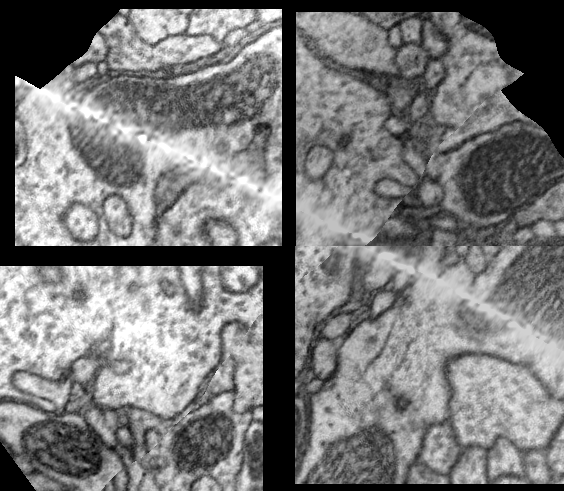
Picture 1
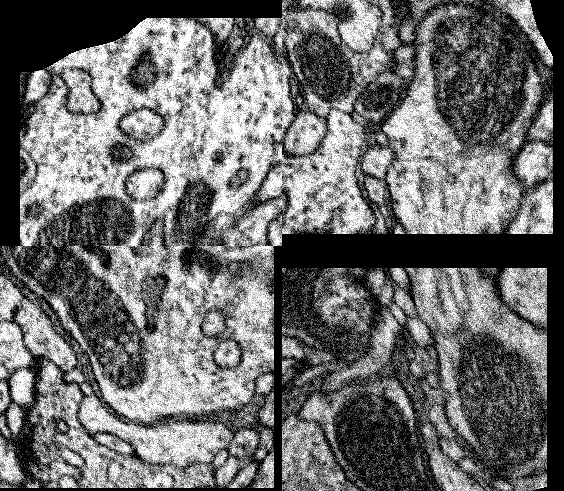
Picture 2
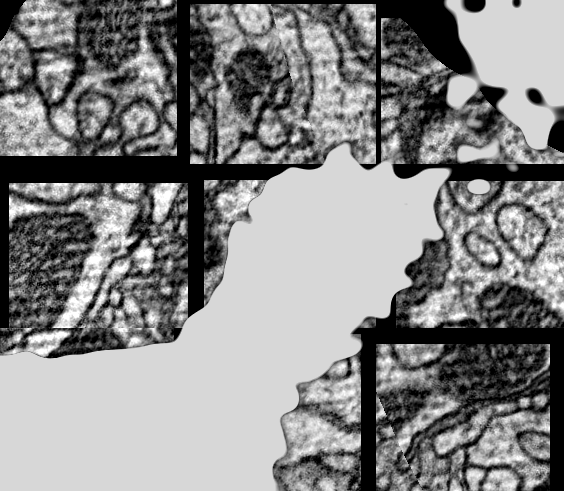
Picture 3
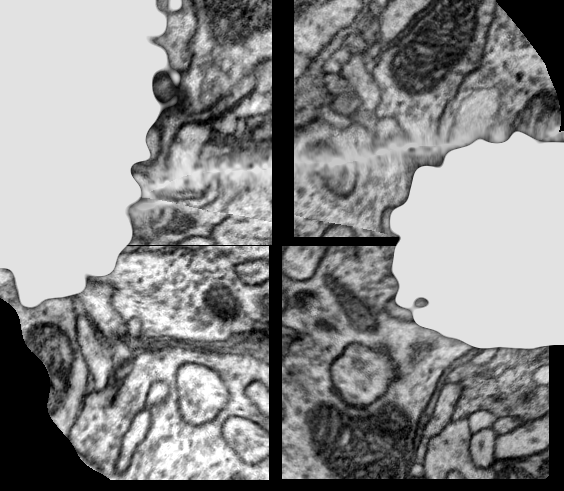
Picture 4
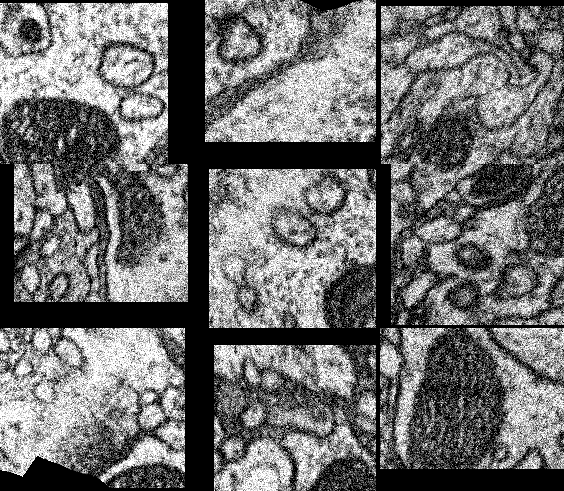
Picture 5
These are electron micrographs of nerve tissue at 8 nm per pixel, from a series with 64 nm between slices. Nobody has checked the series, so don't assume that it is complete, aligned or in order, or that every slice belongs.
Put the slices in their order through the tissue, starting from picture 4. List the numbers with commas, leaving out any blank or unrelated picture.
4, 3, 5, 1, 2

